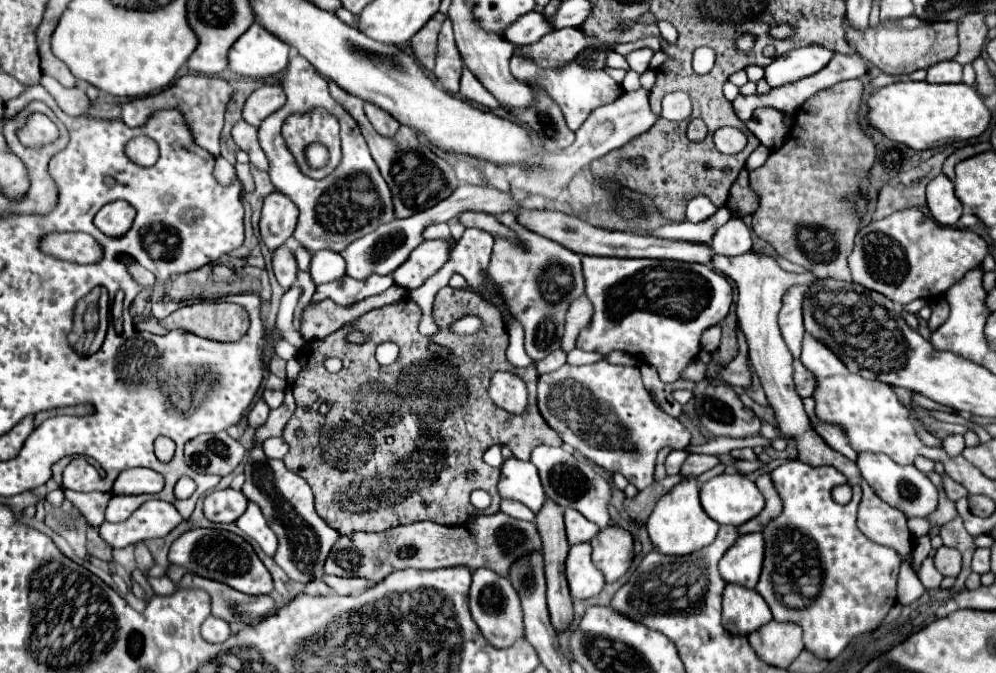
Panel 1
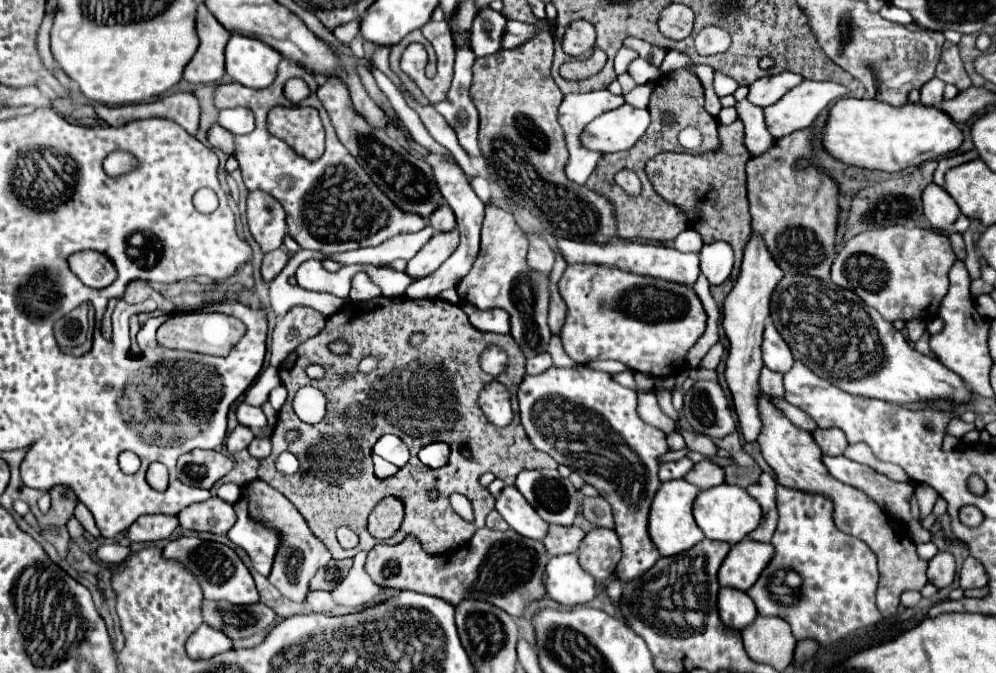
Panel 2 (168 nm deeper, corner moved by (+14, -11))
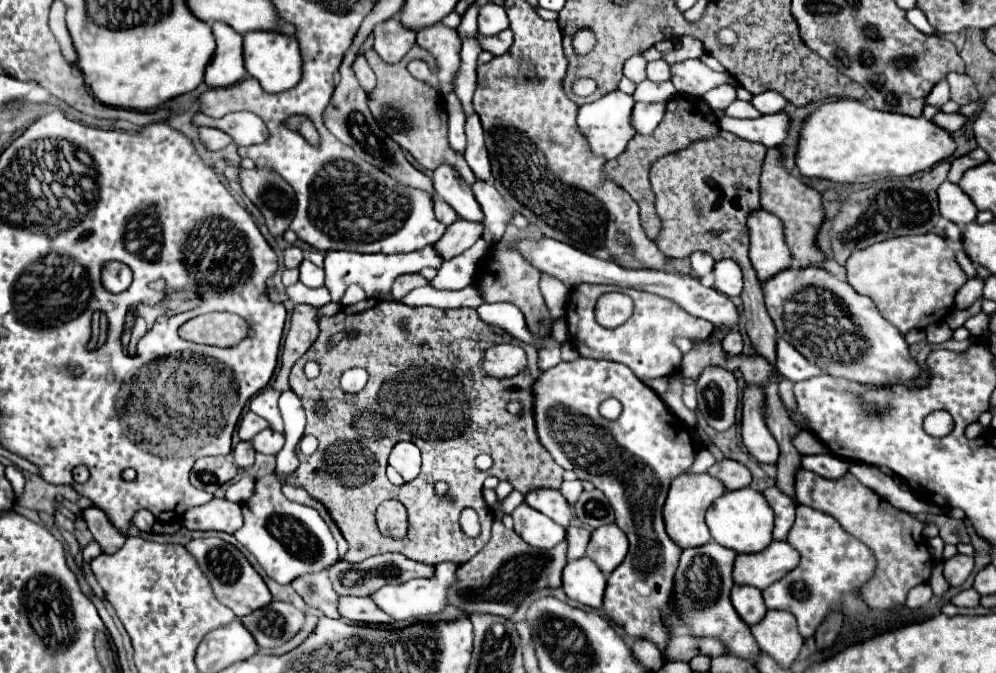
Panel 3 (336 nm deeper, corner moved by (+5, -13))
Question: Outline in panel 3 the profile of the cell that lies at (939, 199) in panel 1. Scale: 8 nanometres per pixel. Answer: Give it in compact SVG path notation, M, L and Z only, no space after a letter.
M948 180L942 182L942 186L938 188L938 200L940 200L940 214L950 222L958 226L974 222L978 210L958 184L952 184Z

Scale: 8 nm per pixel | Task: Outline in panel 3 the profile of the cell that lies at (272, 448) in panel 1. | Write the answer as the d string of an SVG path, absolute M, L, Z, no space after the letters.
M266 428L266 430L262 430L260 434L256 434L252 438L252 446L260 454L272 454L272 456L276 456L282 450L282 446L284 446L284 434L278 434L276 430Z

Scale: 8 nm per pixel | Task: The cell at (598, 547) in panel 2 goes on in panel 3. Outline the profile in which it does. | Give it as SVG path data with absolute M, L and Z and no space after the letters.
M606 524L592 532L586 556L590 556L590 560L596 562L602 574L610 576L612 570L622 564L626 554L628 554L628 538L616 524Z

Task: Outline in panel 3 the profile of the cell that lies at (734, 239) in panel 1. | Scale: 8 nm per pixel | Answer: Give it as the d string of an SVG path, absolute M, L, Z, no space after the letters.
M728 258L714 264L714 278L716 288L726 296L740 296L742 292L742 270L738 264L730 262Z

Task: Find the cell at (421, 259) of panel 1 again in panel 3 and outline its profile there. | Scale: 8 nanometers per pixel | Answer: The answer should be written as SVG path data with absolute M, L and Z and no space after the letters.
M456 220L452 226L446 228L446 232L434 244L434 248L438 250L438 256L446 262L446 260L466 252L468 248L472 248L474 242L482 236L482 230L484 230L482 224L466 222L466 220Z

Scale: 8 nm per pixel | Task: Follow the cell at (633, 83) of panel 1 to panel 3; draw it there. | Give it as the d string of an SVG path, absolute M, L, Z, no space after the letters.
M640 54L628 58L624 64L624 76L634 84L640 84L642 80L646 80L646 60Z

